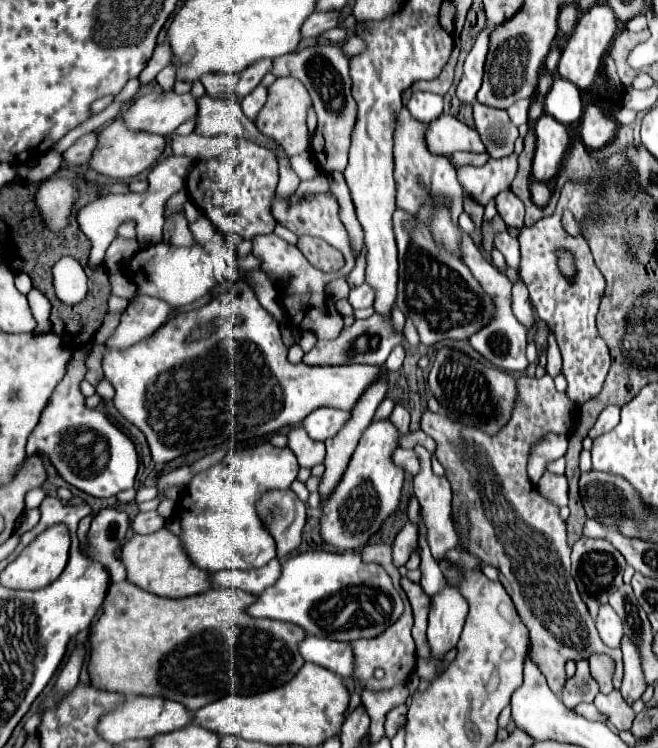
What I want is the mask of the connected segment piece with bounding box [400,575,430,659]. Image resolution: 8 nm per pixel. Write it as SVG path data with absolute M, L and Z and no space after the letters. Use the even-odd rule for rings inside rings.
M402 575L400 579L402 589L408 595L408 601L412 605L414 611L414 627L412 627L412 637L416 641L416 649L418 649L418 657L430 657L430 645L426 639L426 625L428 625L428 611L430 611L430 597L420 589L418 583L412 583L406 575Z

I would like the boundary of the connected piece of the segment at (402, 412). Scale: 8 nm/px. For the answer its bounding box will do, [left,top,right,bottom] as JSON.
[390,405,410,435]

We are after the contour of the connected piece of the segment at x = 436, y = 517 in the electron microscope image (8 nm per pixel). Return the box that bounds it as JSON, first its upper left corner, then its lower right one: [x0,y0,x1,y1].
[414,445,456,559]

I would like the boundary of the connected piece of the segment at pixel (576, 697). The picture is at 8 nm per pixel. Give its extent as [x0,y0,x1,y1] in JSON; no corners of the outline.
[562,659,598,707]

